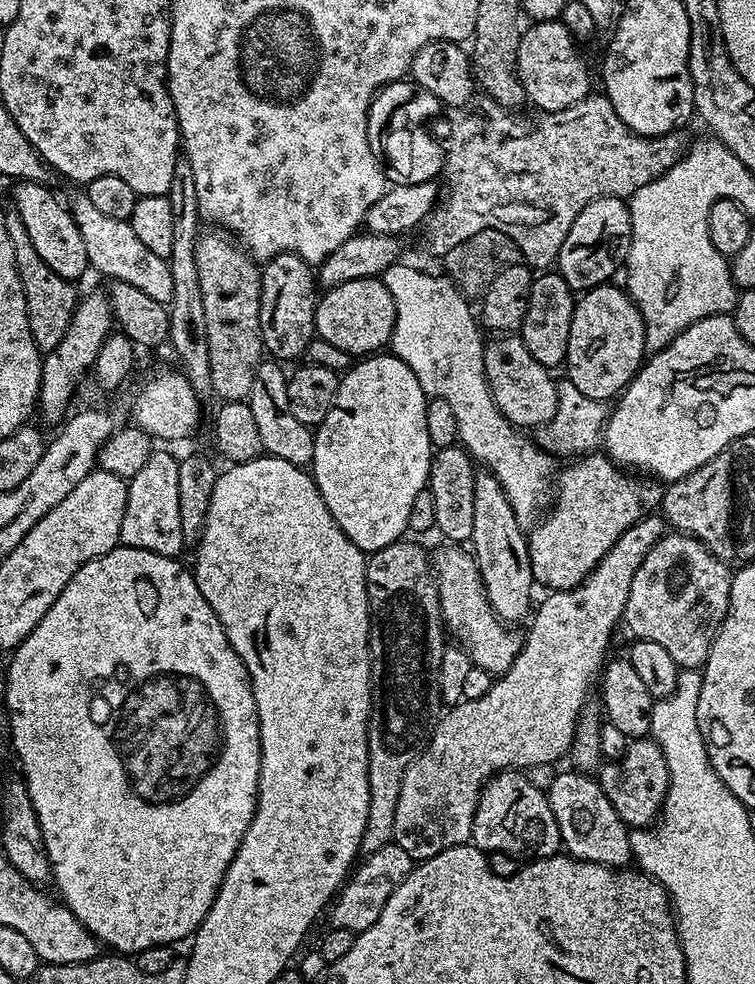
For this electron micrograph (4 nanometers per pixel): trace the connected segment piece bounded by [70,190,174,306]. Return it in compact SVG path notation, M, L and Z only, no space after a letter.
M80 190L73 198L70 211L78 226L78 234L82 234L82 242L86 245L86 258L93 273L101 272L112 280L130 282L130 286L142 290L142 294L154 298L154 302L165 306L168 304L173 297L174 280L167 259L146 250L146 246L138 239L138 234L134 234L129 221L102 214L90 203L87 191L84 190Z

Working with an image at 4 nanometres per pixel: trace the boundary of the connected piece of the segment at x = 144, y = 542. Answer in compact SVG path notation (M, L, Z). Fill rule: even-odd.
M154 450L138 474L128 481L126 514L122 514L120 544L125 548L150 550L173 558L186 548L182 538L182 518L178 518L178 466L180 460L168 452Z

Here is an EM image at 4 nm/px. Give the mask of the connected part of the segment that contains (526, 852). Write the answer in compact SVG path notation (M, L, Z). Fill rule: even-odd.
M520 770L497 772L485 781L473 816L470 840L485 854L501 852L504 856L528 856L524 858L554 856L562 848L558 822L554 810L550 810L546 792L528 782Z

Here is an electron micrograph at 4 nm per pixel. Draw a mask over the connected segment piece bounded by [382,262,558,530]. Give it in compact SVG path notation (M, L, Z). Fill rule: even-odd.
M403 262L384 271L382 279L386 290L390 290L390 298L394 298L396 311L391 351L414 370L414 378L418 378L425 396L450 402L454 418L458 418L459 443L464 451L498 478L518 522L524 529L531 529L549 507L557 461L498 410L484 373L486 340L480 337L481 325L473 309L468 309L464 293L447 275L439 275L431 276Z

